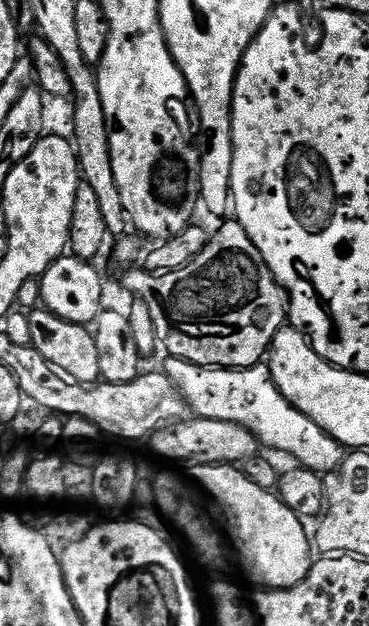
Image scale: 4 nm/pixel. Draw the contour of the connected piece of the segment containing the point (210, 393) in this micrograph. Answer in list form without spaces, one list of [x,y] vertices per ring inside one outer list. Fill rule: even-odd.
[[[168,356],[162,371],[173,381],[188,408],[200,419],[231,421],[249,429],[264,448],[288,453],[302,468],[320,475],[335,471],[347,456],[346,448],[305,417],[277,389],[271,368],[262,363],[247,368],[199,367]]]

